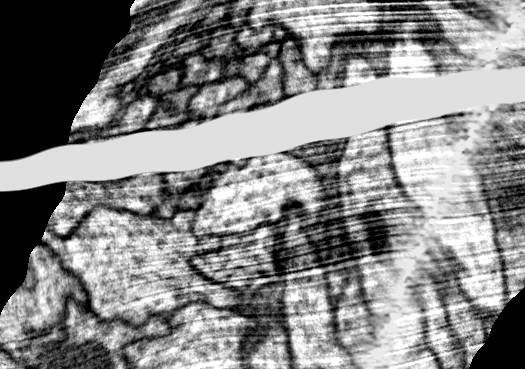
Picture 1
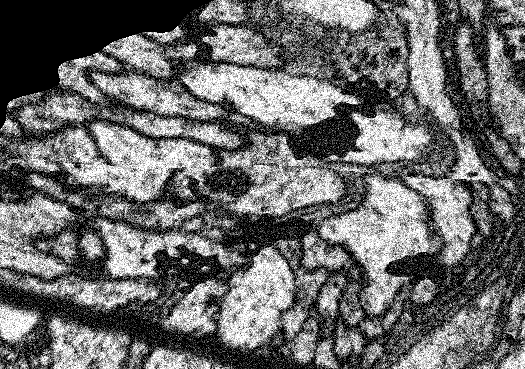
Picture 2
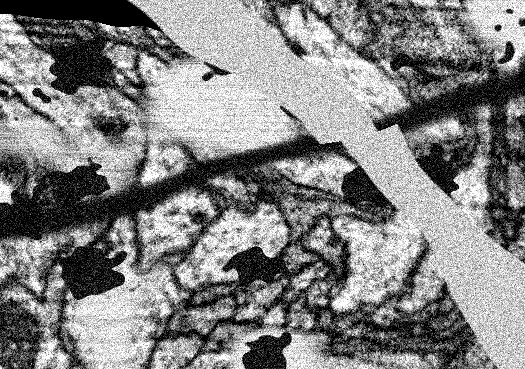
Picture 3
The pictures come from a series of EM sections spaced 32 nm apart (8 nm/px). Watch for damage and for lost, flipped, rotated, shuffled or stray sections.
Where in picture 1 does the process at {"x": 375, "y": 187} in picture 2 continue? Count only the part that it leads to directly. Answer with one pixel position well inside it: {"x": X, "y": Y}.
{"x": 314, "y": 10}

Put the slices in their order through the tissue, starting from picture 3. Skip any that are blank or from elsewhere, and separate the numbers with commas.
3, 2, 1

